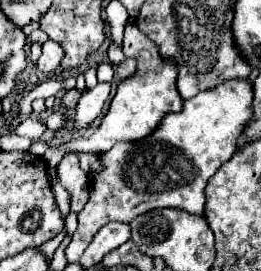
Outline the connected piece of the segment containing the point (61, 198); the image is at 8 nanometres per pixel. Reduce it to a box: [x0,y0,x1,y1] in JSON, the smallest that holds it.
[52,177,70,218]

